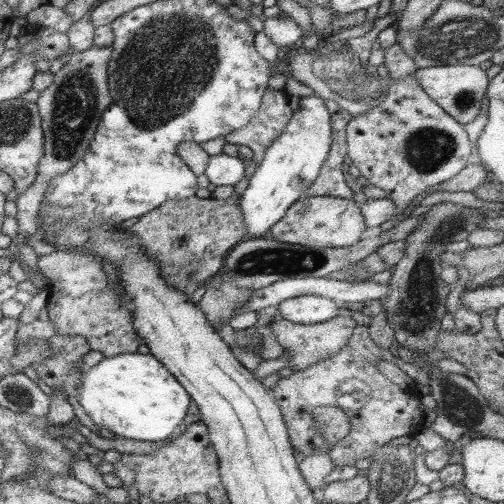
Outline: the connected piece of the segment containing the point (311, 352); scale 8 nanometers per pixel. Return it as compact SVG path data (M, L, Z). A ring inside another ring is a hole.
M341 312L337 318L331 318L321 324L295 324L295 322L289 322L281 316L273 318L273 322L269 322L269 330L275 336L275 340L281 344L283 356L287 360L285 368L289 368L291 372L301 372L301 370L309 368L311 364L331 358L331 354L341 352L341 348L347 344L347 340L351 338L355 328L357 326L351 320L349 312Z

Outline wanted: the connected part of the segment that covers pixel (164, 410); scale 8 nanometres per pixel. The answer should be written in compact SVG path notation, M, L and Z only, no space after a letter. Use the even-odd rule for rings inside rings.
M119 354L103 358L93 368L83 366L79 372L77 404L83 414L113 436L141 442L159 442L173 438L177 426L187 416L189 396L151 354Z

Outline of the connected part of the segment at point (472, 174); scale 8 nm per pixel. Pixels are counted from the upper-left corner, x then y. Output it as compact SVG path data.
M471 162L469 166L465 166L459 174L455 174L453 178L439 182L435 186L429 186L423 196L435 194L435 192L475 192L479 186L483 186L487 180L487 170L485 166L477 166L475 162Z

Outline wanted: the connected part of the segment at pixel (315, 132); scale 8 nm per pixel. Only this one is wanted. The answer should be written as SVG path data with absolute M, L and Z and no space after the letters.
M305 96L295 100L295 112L287 122L287 128L281 136L265 150L261 162L257 164L257 172L249 178L247 188L241 194L239 208L243 216L243 224L247 230L245 238L261 238L271 226L275 226L295 204L305 196L305 190L317 180L323 160L331 150L331 116L319 96Z

